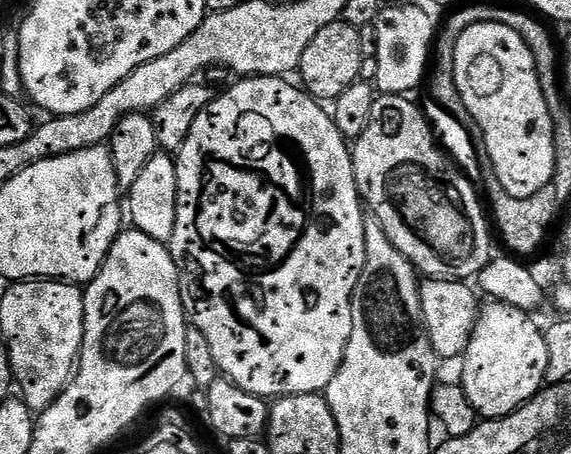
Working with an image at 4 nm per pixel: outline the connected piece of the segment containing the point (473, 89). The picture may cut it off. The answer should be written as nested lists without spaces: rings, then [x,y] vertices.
[[[495,22],[467,26],[455,46],[453,81],[485,139],[483,151],[491,158],[503,190],[520,200],[539,194],[555,174],[555,130],[527,42],[511,26]]]

